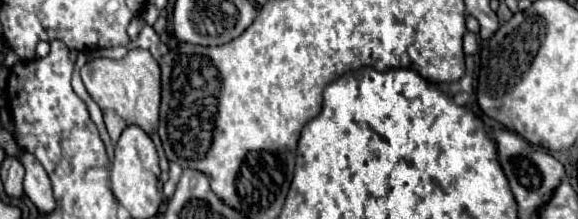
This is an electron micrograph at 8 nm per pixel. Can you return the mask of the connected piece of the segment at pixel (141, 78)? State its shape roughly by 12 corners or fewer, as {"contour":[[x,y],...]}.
{"contour":[[145,49],[81,67],[115,145],[129,125],[157,137],[161,69]]}

